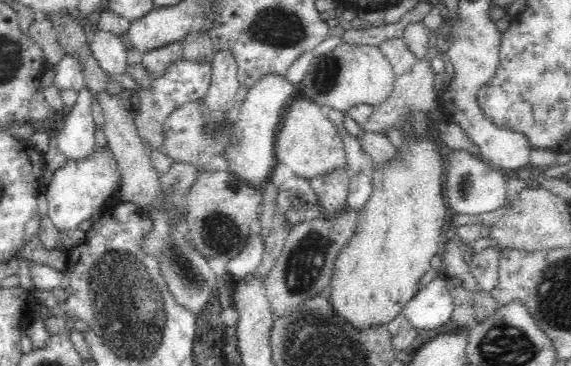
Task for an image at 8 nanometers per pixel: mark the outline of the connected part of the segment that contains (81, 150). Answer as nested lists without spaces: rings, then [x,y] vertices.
[[[87,86],[81,88],[72,111],[64,117],[62,129],[56,135],[57,151],[63,152],[69,160],[84,160],[97,147],[91,112],[93,100]]]

